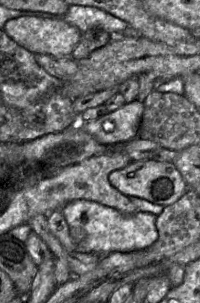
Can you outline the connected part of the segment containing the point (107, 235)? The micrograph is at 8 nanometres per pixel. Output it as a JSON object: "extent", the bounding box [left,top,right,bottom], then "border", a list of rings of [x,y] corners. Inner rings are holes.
{"extent":[60,197,164,256],"border":[[[130,197],[130,200],[140,212],[122,214],[112,207],[88,200],[75,200],[63,206],[60,211],[69,227],[80,226],[86,234],[85,238],[76,245],[76,251],[103,256],[112,252],[140,251],[153,245],[158,239],[156,218],[164,207],[138,197]]]}

